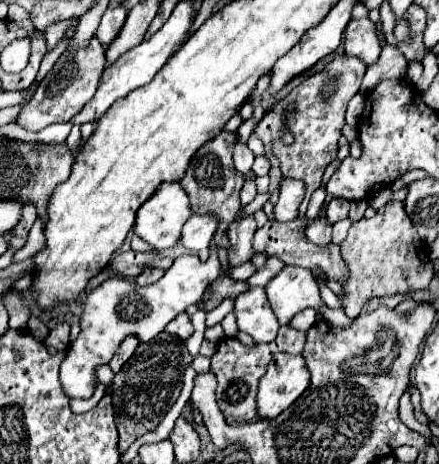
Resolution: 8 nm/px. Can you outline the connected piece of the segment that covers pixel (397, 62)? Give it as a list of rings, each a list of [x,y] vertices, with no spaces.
[[[385,44],[381,58],[377,64],[367,68],[365,80],[361,84],[361,94],[367,94],[373,90],[373,86],[381,80],[391,80],[391,78],[403,78],[407,70],[407,60],[403,56],[403,52],[399,52],[397,46]]]

